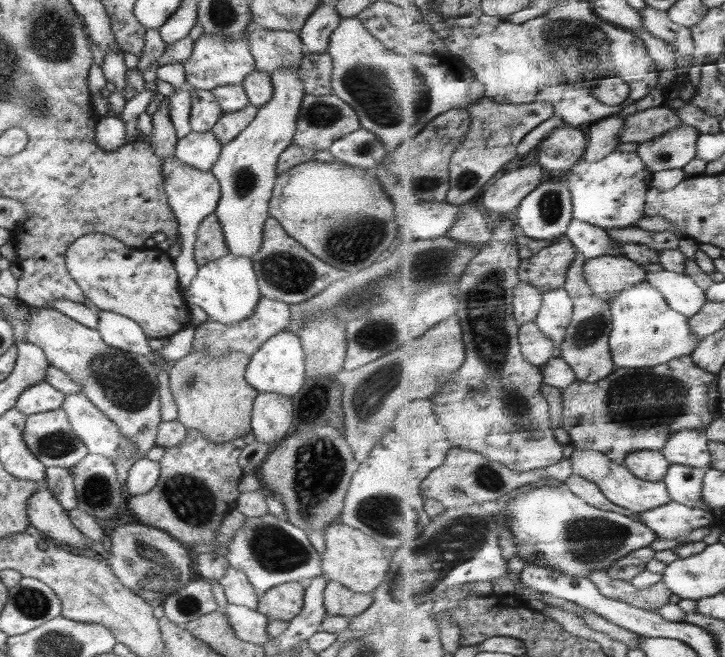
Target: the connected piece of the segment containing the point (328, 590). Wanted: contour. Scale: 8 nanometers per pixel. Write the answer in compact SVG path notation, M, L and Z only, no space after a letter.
M327 580L323 602L326 613L351 618L363 613L372 604L370 594L352 592L338 582Z

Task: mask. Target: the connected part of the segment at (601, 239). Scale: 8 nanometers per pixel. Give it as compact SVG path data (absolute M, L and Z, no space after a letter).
M582 220L572 221L567 235L588 260L608 256L612 248L622 249L623 242L614 239L610 231Z

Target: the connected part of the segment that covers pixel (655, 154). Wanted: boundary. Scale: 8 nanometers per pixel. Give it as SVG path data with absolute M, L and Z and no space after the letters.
M684 124L649 142L639 145L638 153L652 172L686 168L698 156L700 130Z

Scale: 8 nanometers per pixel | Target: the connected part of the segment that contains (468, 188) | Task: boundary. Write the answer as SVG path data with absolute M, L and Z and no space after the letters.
M489 97L468 109L473 118L472 127L451 160L452 190L448 202L455 205L466 204L478 196L484 186L519 155L519 146L524 138L556 115L556 106L550 102L500 103Z

